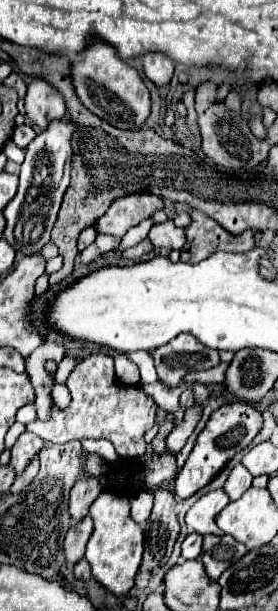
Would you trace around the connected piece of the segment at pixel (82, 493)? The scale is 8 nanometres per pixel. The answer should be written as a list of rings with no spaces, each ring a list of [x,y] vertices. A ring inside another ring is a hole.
[[[80,477],[72,491],[70,491],[70,499],[68,499],[68,513],[72,517],[72,521],[82,521],[88,515],[88,507],[92,505],[92,501],[102,493],[100,481],[96,481],[94,477]]]

